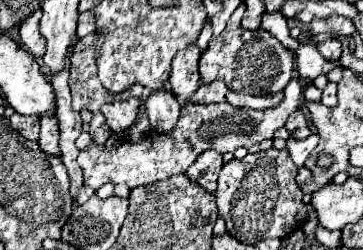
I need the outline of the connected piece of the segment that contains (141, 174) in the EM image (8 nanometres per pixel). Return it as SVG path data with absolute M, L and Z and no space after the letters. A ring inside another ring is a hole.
M293 78L283 90L281 104L273 108L265 108L265 110L233 108L229 104L187 102L183 106L183 114L179 116L175 128L169 134L151 134L151 136L145 136L137 144L123 142L113 152L105 152L105 148L99 148L95 144L91 144L89 150L81 150L81 168L85 174L85 184L95 190L103 186L105 182L127 184L129 188L151 186L155 182L167 180L169 176L183 174L197 160L197 156L209 148L221 154L235 152L239 146L251 148L253 144L273 138L273 134L279 128L283 128L289 114L293 114L299 108L301 94L303 94L301 82L299 78Z

